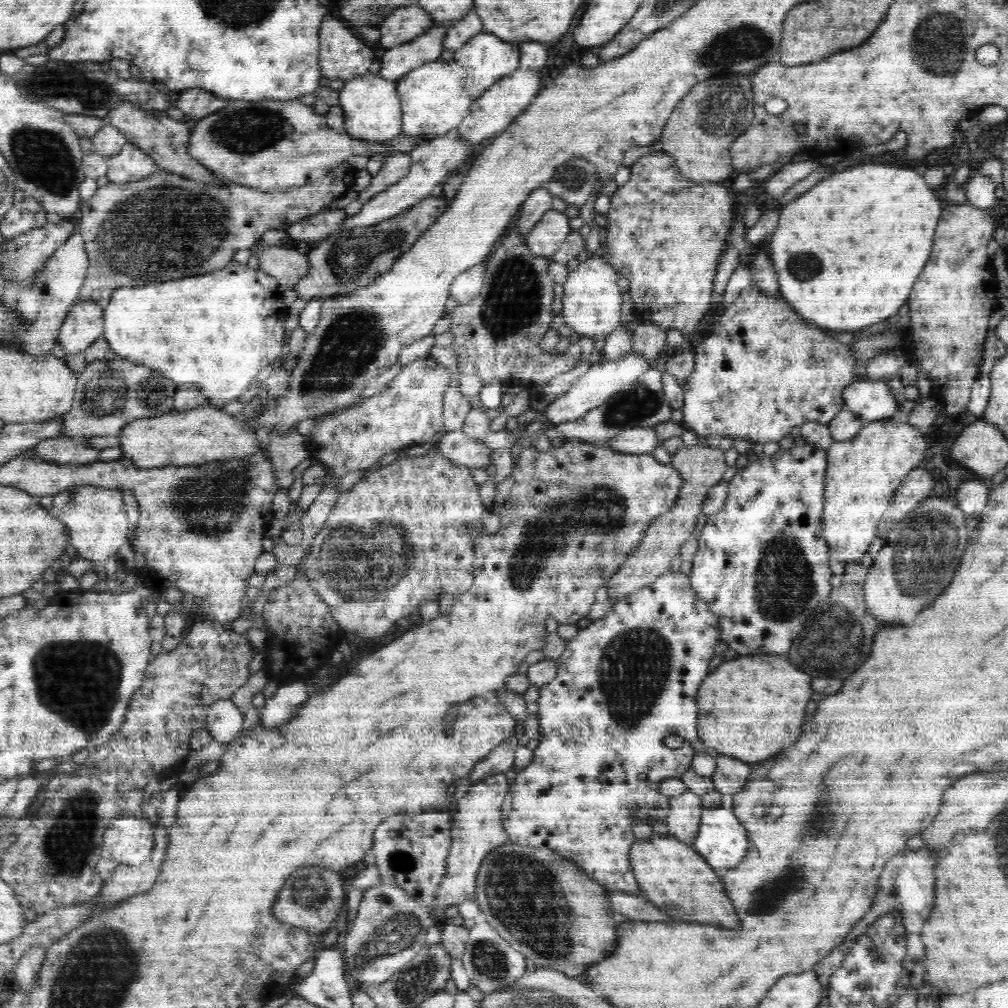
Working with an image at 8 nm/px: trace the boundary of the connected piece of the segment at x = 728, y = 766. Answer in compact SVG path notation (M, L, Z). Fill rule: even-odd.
M717 756L716 771L711 778L716 791L735 795L748 782L748 776L750 776L750 768L746 762L728 756Z

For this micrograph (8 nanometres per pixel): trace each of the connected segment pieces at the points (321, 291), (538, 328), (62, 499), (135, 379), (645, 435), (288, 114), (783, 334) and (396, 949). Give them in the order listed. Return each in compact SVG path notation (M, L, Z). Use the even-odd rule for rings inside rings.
M431 195L412 208L379 224L360 228L348 228L338 236L330 234L327 240L317 242L306 251L309 271L293 288L300 300L320 302L324 298L352 294L362 286L368 286L378 273L388 272L413 244L416 243L436 222L437 217L447 208L446 197Z
M512 228L502 244L492 256L488 258L484 271L484 284L479 295L458 305L452 312L452 323L449 332L454 334L451 347L458 357L458 377L464 374L475 374L481 378L483 386L488 386L494 378L499 378L503 384L517 383L528 388L532 393L544 388L548 380L571 371L578 364L589 361L594 352L594 339L580 338L564 351L552 350L550 352L540 347L544 334L552 329L554 312L554 282L548 272L552 264L550 259L538 258L529 251L527 240L523 238L518 228Z
M73 485L58 492L54 506L49 510L71 529L73 554L92 561L94 566L104 565L127 542L128 520L124 512L121 492L108 490L106 485Z
M130 360L93 361L79 374L71 409L61 416L61 434L75 439L117 436L133 420L160 416L174 409L176 390L178 386L162 373Z
M634 427L621 429L605 446L621 453L644 454L654 452L658 444L660 439L654 427Z
M229 99L224 108L198 120L189 134L188 154L212 171L218 180L248 185L264 192L316 181L352 155L408 153L417 144L432 139L434 137L408 136L402 132L390 142L370 142L355 139L345 130L333 129L326 123L326 117L299 100L244 102Z
M750 287L750 290L742 292L736 300L725 306L724 312L718 317L718 322L712 328L710 336L706 336L695 348L695 371L692 371L687 380L681 384L684 396L682 425L697 434L699 437L698 444L706 445L706 436L710 434L720 434L720 436L733 439L744 439L751 443L760 442L760 444L766 444L766 442L778 442L782 438L789 436L790 430L796 428L796 426L802 426L810 421L827 425L843 410L843 404L846 403L844 401L844 390L854 383L853 352L850 352L850 348L845 343L840 346L830 336L826 336L826 332L820 330L820 326L818 328L808 326L804 319L806 317L802 317L800 312L796 312L788 302L783 299L768 299L768 297L760 295L758 289L752 287Z
M380 883L363 892L357 915L348 926L346 939L344 940L344 974L349 980L350 992L360 991L368 987L378 987L380 984L390 979L395 972L402 970L411 962L412 958L424 948L426 943L426 932L439 924L428 915L424 907L406 891L400 887L393 887L386 883Z

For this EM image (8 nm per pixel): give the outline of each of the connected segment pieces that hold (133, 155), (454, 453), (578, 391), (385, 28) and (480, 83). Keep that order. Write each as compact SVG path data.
M128 142L120 152L107 157L107 161L109 164L107 177L109 182L114 184L136 182L159 170L155 160L148 156L148 153Z
M462 429L445 432L439 442L431 449L438 447L444 457L450 457L452 463L471 468L482 468L491 464L492 449L483 441L468 438Z
M636 354L626 356L626 358L620 361L604 361L601 364L592 365L590 371L584 372L584 376L580 376L576 382L572 382L570 390L562 394L560 398L556 398L550 406L545 408L544 414L554 425L576 420L576 418L584 416L589 410L602 406L617 392L632 388L636 384L636 380L644 372L659 366L659 364L647 362Z
M404 5L393 9L379 27L382 48L390 49L394 45L404 44L422 32L434 26L430 13L422 5Z
M483 31L457 49L455 60L466 68L467 92L475 100L494 82L519 68L520 47L516 42L500 40L495 33Z

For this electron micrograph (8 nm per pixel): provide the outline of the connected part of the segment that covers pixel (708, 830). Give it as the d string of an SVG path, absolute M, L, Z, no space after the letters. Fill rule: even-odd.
M722 806L702 811L698 836L691 845L712 868L730 868L740 862L746 852L748 838L732 810Z

